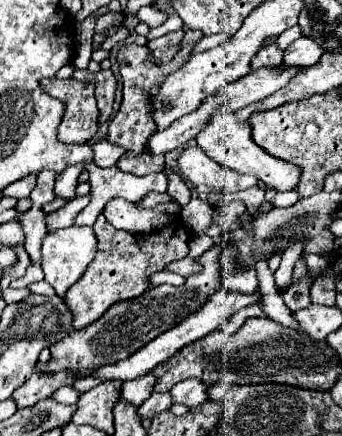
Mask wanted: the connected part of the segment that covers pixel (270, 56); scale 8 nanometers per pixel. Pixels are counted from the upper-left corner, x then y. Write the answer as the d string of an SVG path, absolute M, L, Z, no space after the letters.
M273 42L259 50L259 54L251 60L251 70L257 70L261 66L277 66L283 62L283 50Z

